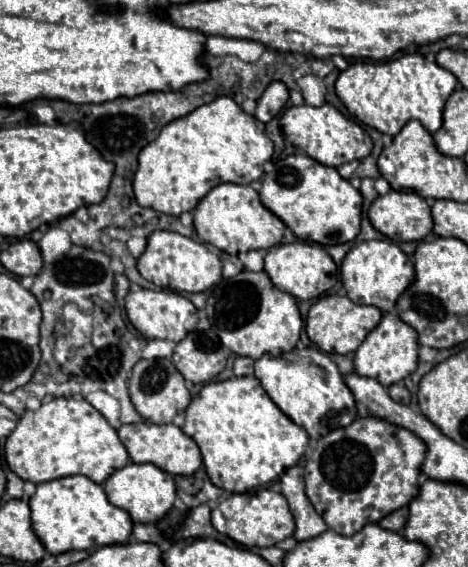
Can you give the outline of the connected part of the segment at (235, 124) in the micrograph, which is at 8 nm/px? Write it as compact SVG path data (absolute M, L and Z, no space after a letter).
M219 96L191 114L169 122L169 126L141 150L133 192L141 206L181 216L183 212L193 212L201 198L217 184L251 184L261 180L263 164L271 160L271 156L273 142L259 132L255 118L245 114L233 98Z

